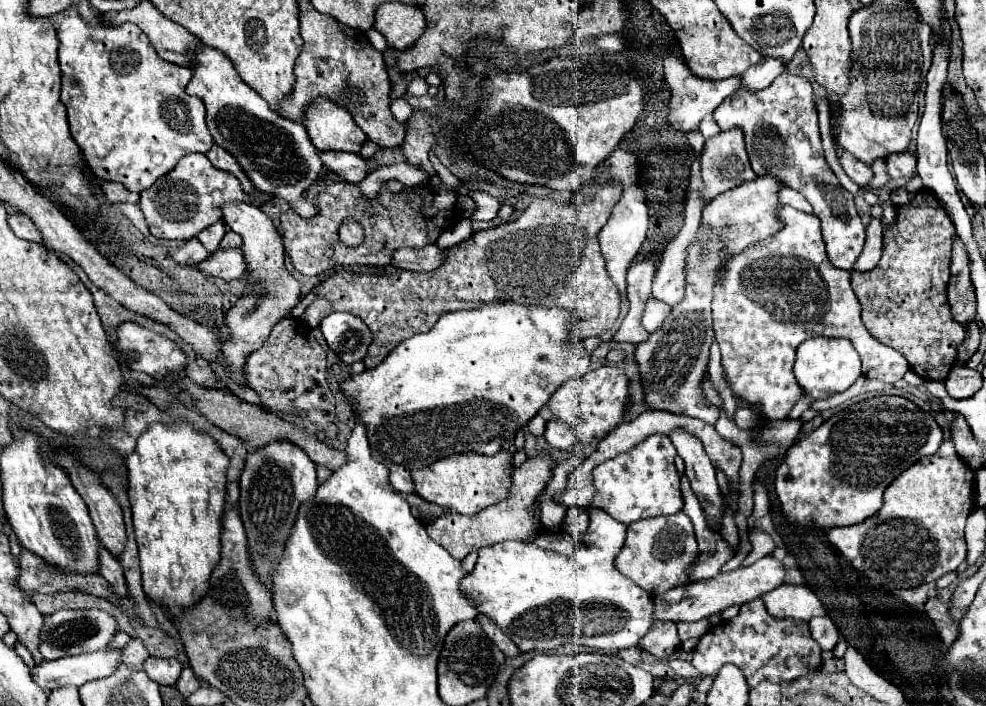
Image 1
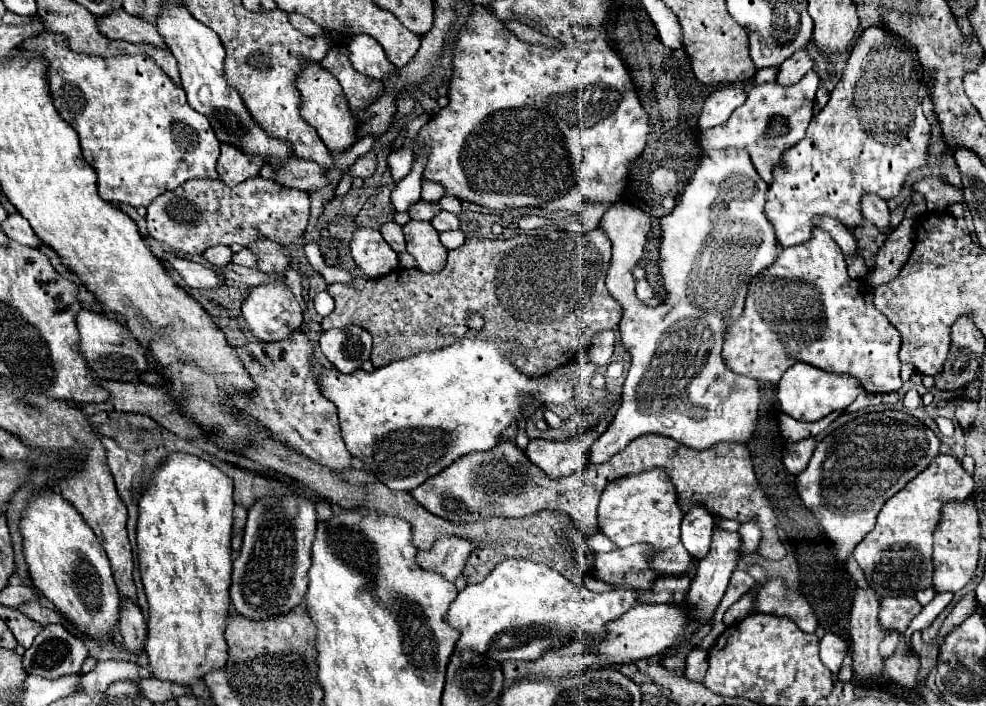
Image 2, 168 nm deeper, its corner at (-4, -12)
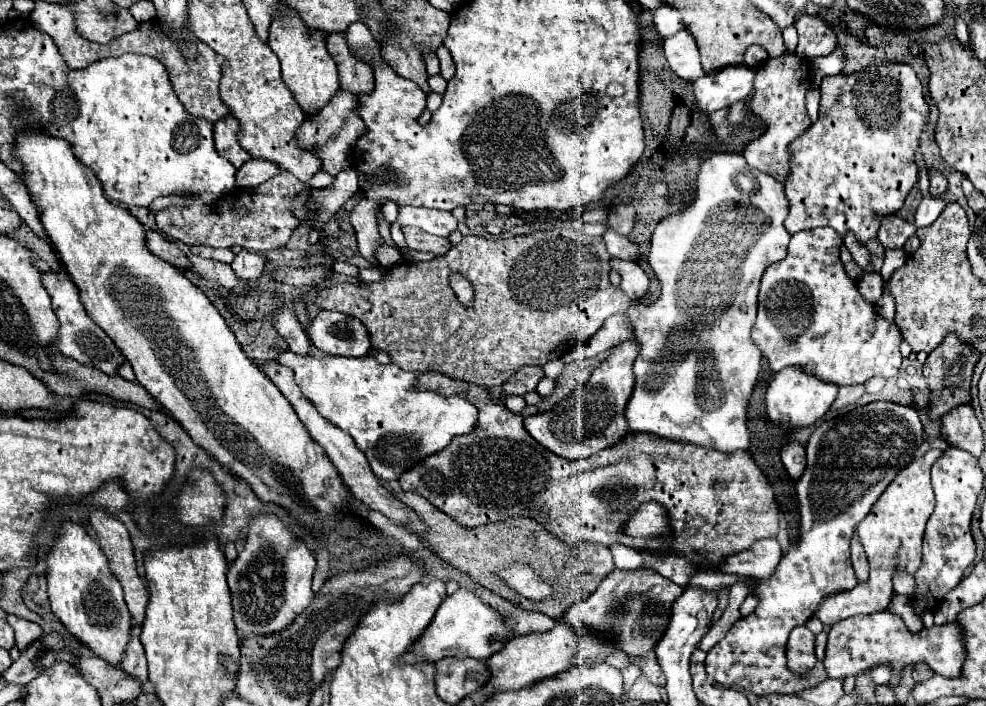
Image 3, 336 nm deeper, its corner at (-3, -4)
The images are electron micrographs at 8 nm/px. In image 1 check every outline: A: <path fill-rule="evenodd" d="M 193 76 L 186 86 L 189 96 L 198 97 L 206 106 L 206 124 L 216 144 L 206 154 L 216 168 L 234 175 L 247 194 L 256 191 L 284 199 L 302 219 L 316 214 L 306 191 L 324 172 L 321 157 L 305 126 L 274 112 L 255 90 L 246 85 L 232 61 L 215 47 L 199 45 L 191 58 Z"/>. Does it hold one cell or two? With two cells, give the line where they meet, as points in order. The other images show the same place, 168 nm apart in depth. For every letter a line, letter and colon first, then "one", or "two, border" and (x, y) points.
A: two, border (215, 144), (224, 148), (233, 157), (250, 180), (254, 190)

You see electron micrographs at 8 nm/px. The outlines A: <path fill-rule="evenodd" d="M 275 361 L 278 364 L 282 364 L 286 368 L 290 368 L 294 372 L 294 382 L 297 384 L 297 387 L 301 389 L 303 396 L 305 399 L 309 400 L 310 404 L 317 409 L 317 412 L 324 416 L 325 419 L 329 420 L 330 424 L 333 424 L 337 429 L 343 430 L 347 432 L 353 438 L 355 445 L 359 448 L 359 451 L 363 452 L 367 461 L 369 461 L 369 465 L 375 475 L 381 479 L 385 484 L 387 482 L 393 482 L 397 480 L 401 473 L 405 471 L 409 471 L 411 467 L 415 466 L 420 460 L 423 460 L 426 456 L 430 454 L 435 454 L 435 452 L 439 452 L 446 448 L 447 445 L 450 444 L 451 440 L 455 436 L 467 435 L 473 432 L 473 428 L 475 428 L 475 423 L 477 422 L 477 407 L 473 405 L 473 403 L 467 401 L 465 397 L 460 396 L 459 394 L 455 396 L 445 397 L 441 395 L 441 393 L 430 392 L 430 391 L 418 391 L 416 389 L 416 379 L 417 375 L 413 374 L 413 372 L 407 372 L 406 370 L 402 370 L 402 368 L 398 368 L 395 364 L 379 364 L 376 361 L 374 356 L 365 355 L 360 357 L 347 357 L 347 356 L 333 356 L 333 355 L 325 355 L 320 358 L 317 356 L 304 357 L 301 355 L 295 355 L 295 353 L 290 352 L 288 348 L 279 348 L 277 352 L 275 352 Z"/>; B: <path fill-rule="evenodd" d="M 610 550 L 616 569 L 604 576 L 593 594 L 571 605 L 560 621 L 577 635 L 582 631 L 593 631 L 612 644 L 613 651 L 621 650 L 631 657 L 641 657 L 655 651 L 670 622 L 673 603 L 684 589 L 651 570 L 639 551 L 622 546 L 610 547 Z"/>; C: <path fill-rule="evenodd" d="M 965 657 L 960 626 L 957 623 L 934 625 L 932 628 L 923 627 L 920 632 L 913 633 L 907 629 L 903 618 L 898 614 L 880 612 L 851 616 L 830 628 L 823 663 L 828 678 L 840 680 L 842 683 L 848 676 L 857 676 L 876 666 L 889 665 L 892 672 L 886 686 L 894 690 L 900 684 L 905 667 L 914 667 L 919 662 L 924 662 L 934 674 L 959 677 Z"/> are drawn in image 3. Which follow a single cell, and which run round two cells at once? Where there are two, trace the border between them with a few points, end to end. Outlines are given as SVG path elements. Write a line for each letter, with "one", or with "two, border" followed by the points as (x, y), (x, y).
A: one
B: two, border (615, 569), (633, 570), (650, 570)
C: one

